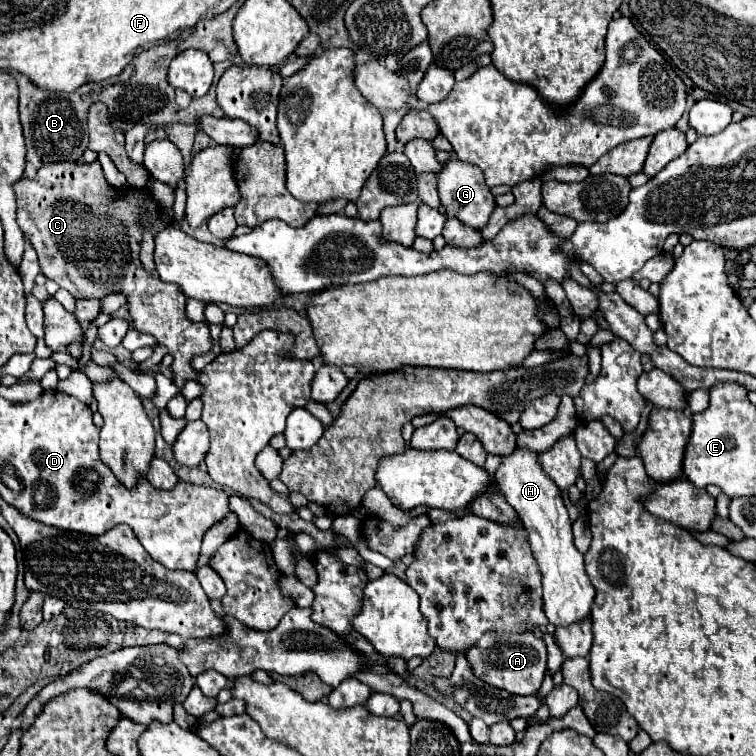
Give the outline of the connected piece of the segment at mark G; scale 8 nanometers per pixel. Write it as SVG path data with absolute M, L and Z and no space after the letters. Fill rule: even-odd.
M457 158L443 164L441 176L439 176L439 192L441 192L441 204L447 212L447 216L453 216L453 218L461 220L465 226L475 228L475 230L483 230L487 226L489 216L497 206L495 196L491 194L489 186L485 184L483 172L477 166L465 164Z

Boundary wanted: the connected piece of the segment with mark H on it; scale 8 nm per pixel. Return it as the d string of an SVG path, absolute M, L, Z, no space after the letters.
M515 448L511 456L503 458L499 470L495 472L497 488L505 496L505 500L515 508L519 514L525 530L529 532L529 544L533 548L533 554L537 556L539 568L543 572L543 608L549 618L549 622L557 628L555 630L555 642L561 648L565 658L577 658L587 656L591 648L591 606L595 600L595 588L585 572L585 560L583 554L573 544L571 534L571 520L567 514L567 508L561 500L561 492L555 486L553 480L549 480L547 474L543 474L541 466L537 464L535 452L525 452Z

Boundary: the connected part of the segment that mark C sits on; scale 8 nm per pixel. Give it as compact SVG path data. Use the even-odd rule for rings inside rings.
M97 160L91 164L49 162L37 172L35 178L21 178L17 184L13 184L13 190L17 198L17 224L37 252L41 272L49 280L55 280L61 288L65 288L73 298L101 300L111 292L121 292L127 298L133 328L137 332L153 336L157 344L165 346L173 356L173 382L183 388L187 380L197 380L201 372L193 368L191 360L193 356L199 356L211 348L209 328L207 324L195 324L185 316L187 296L181 292L181 286L165 284L155 270L147 272L139 260L143 230L157 236L157 232L171 226L161 220L159 208L153 208L153 194L147 188L111 186L105 180L101 164Z

